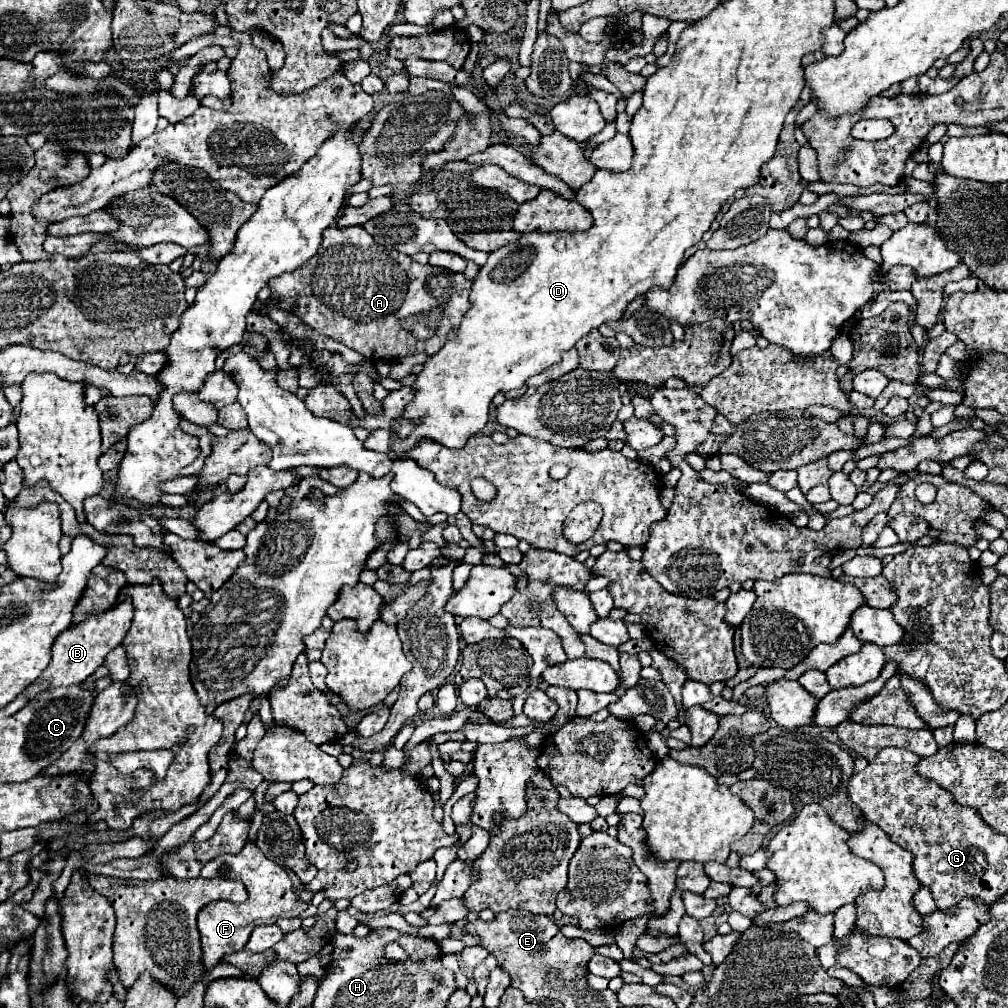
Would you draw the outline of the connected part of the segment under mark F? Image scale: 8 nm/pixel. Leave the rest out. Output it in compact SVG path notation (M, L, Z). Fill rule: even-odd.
M245 842L245 846L237 854L221 854L213 858L213 862L207 862L201 870L203 878L213 878L221 876L227 880L241 880L249 892L247 902L235 904L235 902L213 902L207 904L197 918L199 934L201 934L201 946L205 952L205 966L209 970L227 954L233 954L237 950L245 948L245 942L249 940L251 932L255 926L265 926L265 924L275 924L277 918L291 918L299 916L301 912L307 910L307 904L299 904L299 896L293 892L293 882L289 874L265 858L261 850L253 842Z

